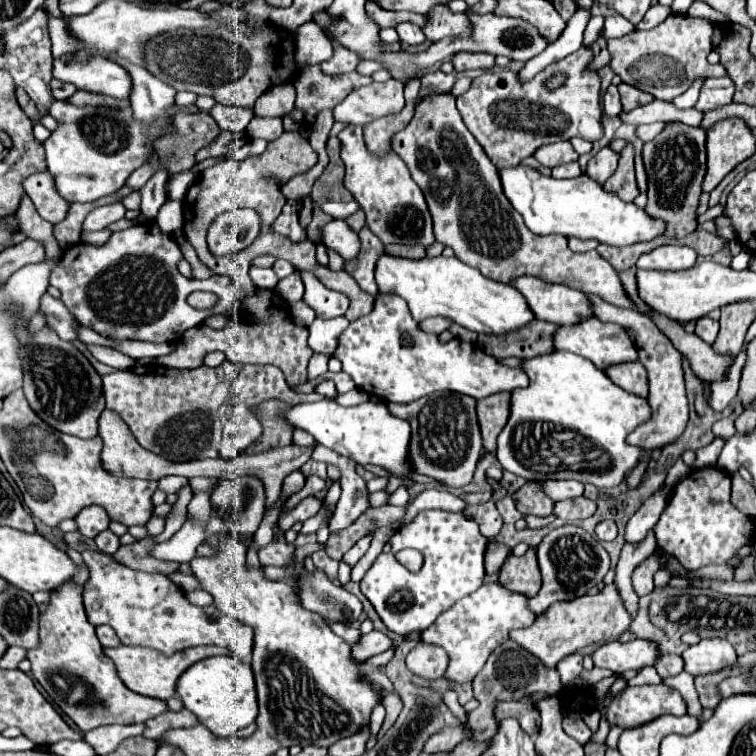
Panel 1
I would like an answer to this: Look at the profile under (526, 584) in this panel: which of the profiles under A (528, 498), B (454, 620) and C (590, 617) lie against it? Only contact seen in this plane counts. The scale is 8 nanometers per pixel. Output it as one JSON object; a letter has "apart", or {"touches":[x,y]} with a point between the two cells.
{"A":"apart","B":{"touches":[512,590]},"C":"apart"}

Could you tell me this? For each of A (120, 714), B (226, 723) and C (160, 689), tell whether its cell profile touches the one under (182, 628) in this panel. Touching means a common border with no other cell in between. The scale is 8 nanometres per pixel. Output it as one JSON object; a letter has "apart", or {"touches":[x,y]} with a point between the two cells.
{"A":{"touches":[84,609]},"B":{"touches":[241,659]},"C":{"touches":[160,651]}}

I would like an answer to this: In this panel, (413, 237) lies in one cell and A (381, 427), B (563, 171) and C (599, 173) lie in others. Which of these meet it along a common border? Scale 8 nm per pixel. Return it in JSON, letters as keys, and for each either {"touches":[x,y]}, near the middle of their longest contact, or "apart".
{"A":"apart","B":"apart","C":"apart"}

